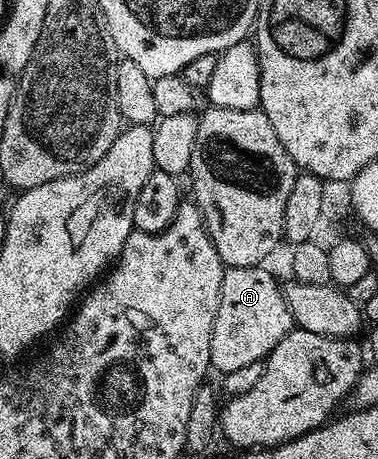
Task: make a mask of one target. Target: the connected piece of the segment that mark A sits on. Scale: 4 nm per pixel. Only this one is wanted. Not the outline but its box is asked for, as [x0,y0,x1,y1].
[210,265,293,375]

